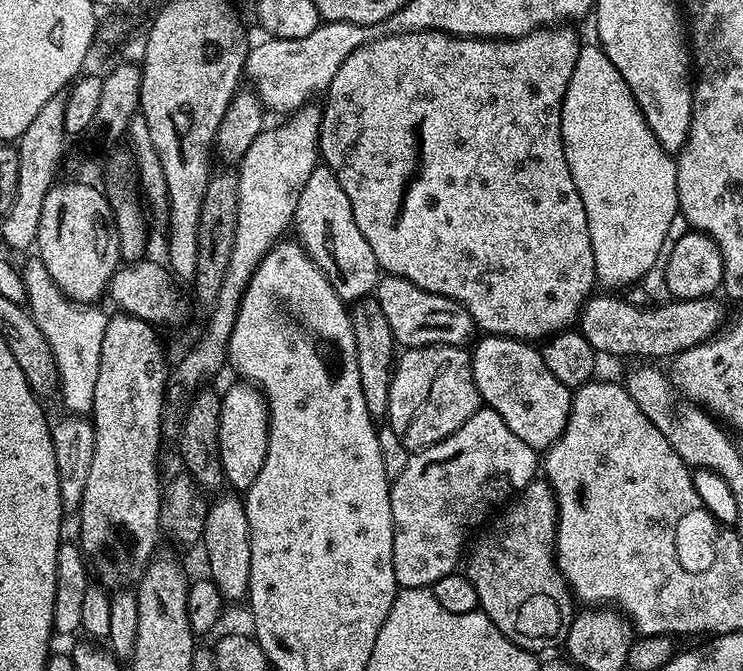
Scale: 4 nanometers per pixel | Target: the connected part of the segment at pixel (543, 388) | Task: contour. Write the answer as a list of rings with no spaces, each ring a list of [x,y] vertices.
[[[484,334],[475,341],[476,349],[471,349],[472,373],[478,386],[481,401],[493,408],[526,442],[526,446],[537,450],[547,450],[566,430],[572,409],[573,389],[567,388],[554,374],[550,374],[546,362],[542,362],[539,347],[529,341],[516,340],[513,336],[493,336]]]

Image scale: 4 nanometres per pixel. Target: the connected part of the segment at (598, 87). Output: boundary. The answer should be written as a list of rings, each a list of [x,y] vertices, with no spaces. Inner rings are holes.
[[[585,43],[578,54],[578,62],[574,62],[574,74],[570,74],[570,86],[566,86],[566,94],[560,111],[560,125],[562,126],[562,142],[566,150],[566,162],[570,166],[570,174],[574,178],[574,186],[578,186],[578,194],[582,198],[582,206],[586,210],[586,222],[590,226],[590,242],[594,250],[594,266],[596,267],[596,278],[601,285],[605,284],[608,290],[623,290],[635,285],[652,267],[661,259],[666,245],[669,243],[668,231],[672,223],[678,220],[680,203],[678,202],[678,178],[676,177],[676,160],[673,153],[667,152],[658,142],[658,138],[650,130],[638,102],[634,102],[634,94],[630,94],[630,86],[626,86],[626,78],[618,74],[618,66],[606,58],[604,51],[600,49],[599,43]]]

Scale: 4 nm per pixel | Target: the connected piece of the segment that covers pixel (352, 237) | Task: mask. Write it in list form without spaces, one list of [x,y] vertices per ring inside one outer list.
[[[318,166],[306,178],[302,194],[298,198],[294,232],[298,243],[308,252],[308,257],[326,274],[330,286],[346,302],[355,302],[371,297],[376,290],[382,269],[370,250],[370,242],[362,238],[358,222],[354,222],[354,210],[350,210],[350,198],[338,182],[338,178],[326,166]]]

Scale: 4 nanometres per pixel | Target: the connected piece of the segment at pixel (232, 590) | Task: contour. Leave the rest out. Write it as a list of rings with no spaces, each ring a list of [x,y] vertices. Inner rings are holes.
[[[223,494],[217,495],[217,500],[212,500],[211,503],[209,503],[208,513],[206,514],[202,547],[204,546],[204,556],[208,559],[207,575],[216,583],[225,601],[243,601],[245,597],[247,597],[248,587],[250,586],[250,522],[246,518],[244,501],[239,495],[222,495]]]

